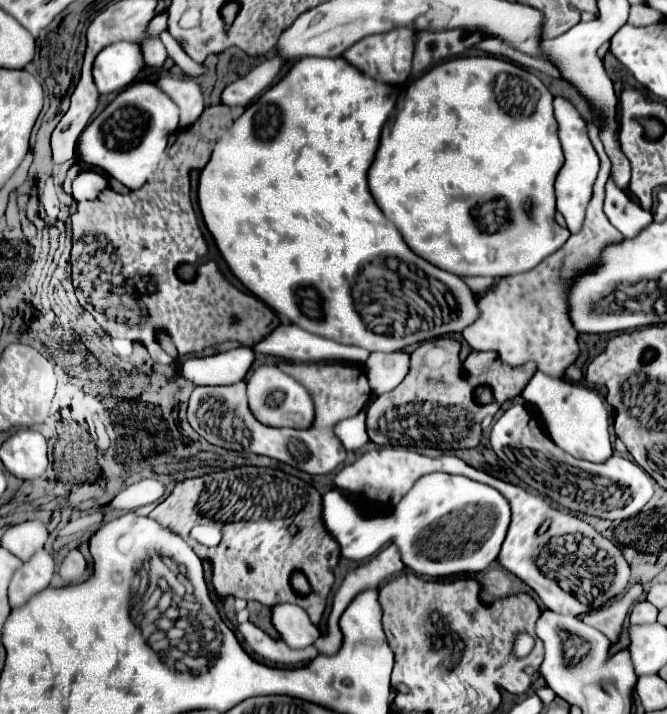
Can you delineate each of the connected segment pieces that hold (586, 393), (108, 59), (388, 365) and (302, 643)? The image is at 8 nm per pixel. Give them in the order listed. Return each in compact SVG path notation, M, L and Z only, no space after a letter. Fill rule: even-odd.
M537 372L521 396L527 404L533 404L539 410L549 438L553 438L553 442L557 442L557 446L565 452L589 462L605 462L613 454L609 438L609 412L603 398L593 388L569 380L553 380L547 378L547 374Z
M137 42L109 44L97 54L93 64L93 78L101 94L119 94L133 84L149 66Z
M373 352L365 362L365 370L373 394L381 396L397 388L409 372L409 360L411 356L407 352L393 352L393 354Z
M293 604L273 606L273 626L293 648L307 648L321 636L319 628L313 626L307 612Z

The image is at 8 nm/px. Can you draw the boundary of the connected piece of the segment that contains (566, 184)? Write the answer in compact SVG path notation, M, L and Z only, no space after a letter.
M557 96L553 100L553 108L555 108L555 118L559 122L559 140L563 146L563 154L565 154L565 164L557 174L555 180L555 194L557 194L557 212L563 214L567 228L571 234L577 234L583 226L583 218L585 218L585 210L587 204L593 196L593 184L597 180L597 172L599 172L599 156L589 140L587 134L587 122L583 120L583 116L577 112L577 108L567 100Z

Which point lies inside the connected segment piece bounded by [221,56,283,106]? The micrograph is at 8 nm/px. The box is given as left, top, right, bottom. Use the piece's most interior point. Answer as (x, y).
(242, 92)

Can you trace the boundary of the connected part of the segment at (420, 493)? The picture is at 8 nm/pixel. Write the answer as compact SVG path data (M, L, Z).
M435 472L421 476L389 514L375 516L371 530L375 544L395 544L403 564L415 574L451 576L485 570L501 550L509 520L509 502L495 488L467 476Z

